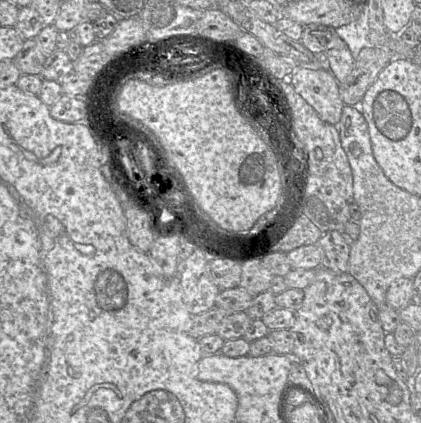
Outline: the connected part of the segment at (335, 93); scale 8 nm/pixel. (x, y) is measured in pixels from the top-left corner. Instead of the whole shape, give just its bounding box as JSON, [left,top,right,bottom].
[288,67,345,124]

